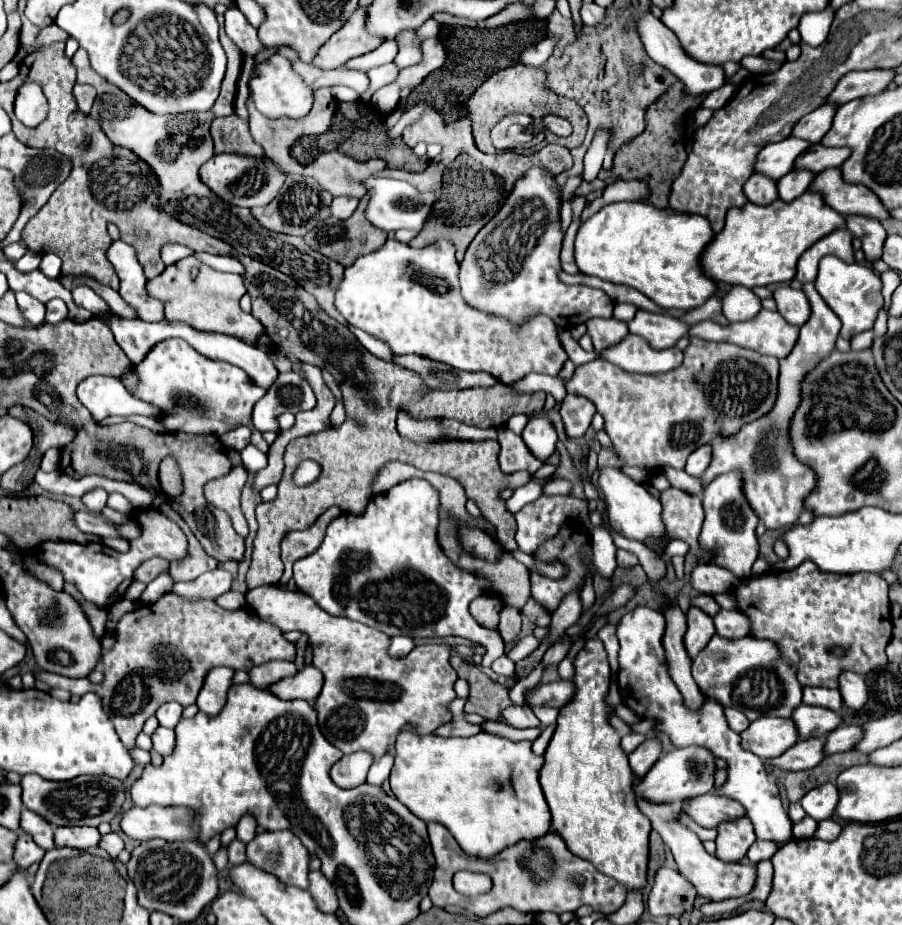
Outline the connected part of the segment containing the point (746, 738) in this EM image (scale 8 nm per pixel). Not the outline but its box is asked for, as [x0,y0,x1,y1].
[741,718,799,760]

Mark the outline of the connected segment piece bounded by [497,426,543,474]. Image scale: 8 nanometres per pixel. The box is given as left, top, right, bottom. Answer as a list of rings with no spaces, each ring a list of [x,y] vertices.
[[[507,426],[499,428],[499,466],[505,474],[517,472],[517,470],[527,470],[529,474],[535,474],[543,462],[537,460],[531,450],[525,446],[523,438],[511,432]]]

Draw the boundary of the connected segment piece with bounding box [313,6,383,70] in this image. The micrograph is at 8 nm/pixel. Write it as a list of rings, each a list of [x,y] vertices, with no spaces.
[[[359,6],[351,14],[351,20],[347,20],[347,24],[335,32],[335,36],[331,36],[331,40],[319,50],[313,60],[315,66],[325,70],[339,68],[347,60],[363,56],[383,44],[383,38],[367,32],[367,10],[369,6]]]

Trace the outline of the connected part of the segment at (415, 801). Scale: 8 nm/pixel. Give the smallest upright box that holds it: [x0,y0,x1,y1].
[391,732,551,858]

